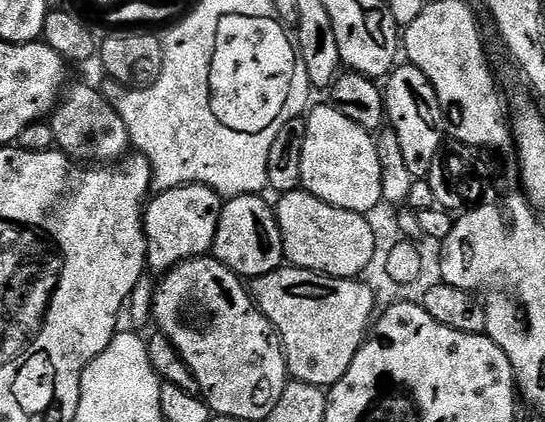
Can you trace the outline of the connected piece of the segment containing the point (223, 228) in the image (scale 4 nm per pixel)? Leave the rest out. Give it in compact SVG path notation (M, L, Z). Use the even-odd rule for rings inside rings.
M243 194L227 199L218 220L218 232L210 251L211 257L226 264L226 268L230 268L244 280L266 276L266 272L274 272L286 262L276 211L270 202L268 206L266 199L267 197L258 194Z

